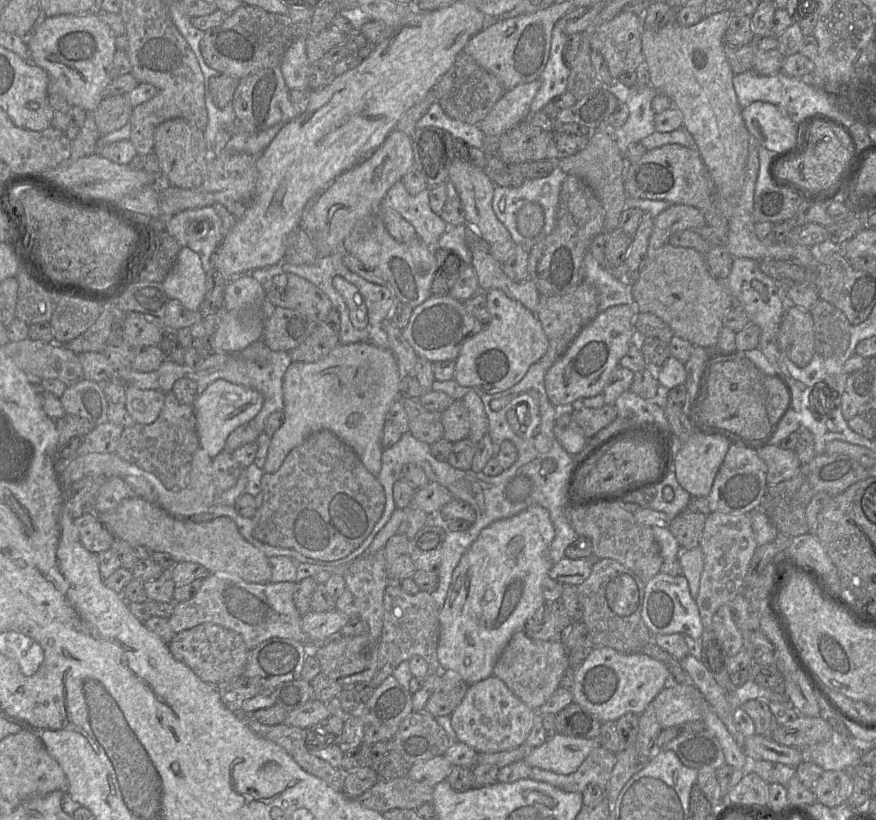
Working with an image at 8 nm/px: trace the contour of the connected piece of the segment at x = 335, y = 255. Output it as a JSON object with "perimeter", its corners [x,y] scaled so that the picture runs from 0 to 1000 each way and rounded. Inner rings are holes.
{"perimeter":[[[395,305],[380,307],[378,311],[364,313],[356,323],[337,323],[322,318],[317,322],[295,327],[276,335],[285,335],[297,345],[313,335],[324,332],[340,335],[369,355],[377,365],[379,373],[388,384],[387,420],[419,417],[426,400],[435,400],[444,390],[449,377],[453,371],[453,363],[449,354],[443,349],[435,349],[418,343],[410,335],[401,332],[392,321],[392,312]]]}

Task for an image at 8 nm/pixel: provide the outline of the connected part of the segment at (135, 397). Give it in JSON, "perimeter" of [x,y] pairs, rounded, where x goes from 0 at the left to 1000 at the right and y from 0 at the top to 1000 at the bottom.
{"perimeter":[[[144,471],[143,482],[144,500],[148,509],[159,517],[175,516],[187,494],[188,480],[183,476],[161,476]]]}

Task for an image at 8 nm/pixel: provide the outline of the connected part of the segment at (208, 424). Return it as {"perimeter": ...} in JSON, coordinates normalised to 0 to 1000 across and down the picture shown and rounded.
{"perimeter":[[[257,463],[241,467],[223,485],[220,496],[228,546],[242,560],[256,549],[261,530],[274,518],[285,515],[298,500],[301,487],[292,476]]]}

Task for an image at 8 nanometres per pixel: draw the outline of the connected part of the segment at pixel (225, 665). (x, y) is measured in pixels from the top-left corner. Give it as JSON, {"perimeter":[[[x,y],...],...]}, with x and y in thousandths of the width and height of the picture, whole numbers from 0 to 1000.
{"perimeter":[[[231,760],[200,773],[192,790],[201,805],[215,812],[231,830],[244,837],[275,826],[285,795],[273,773],[243,760]]]}

